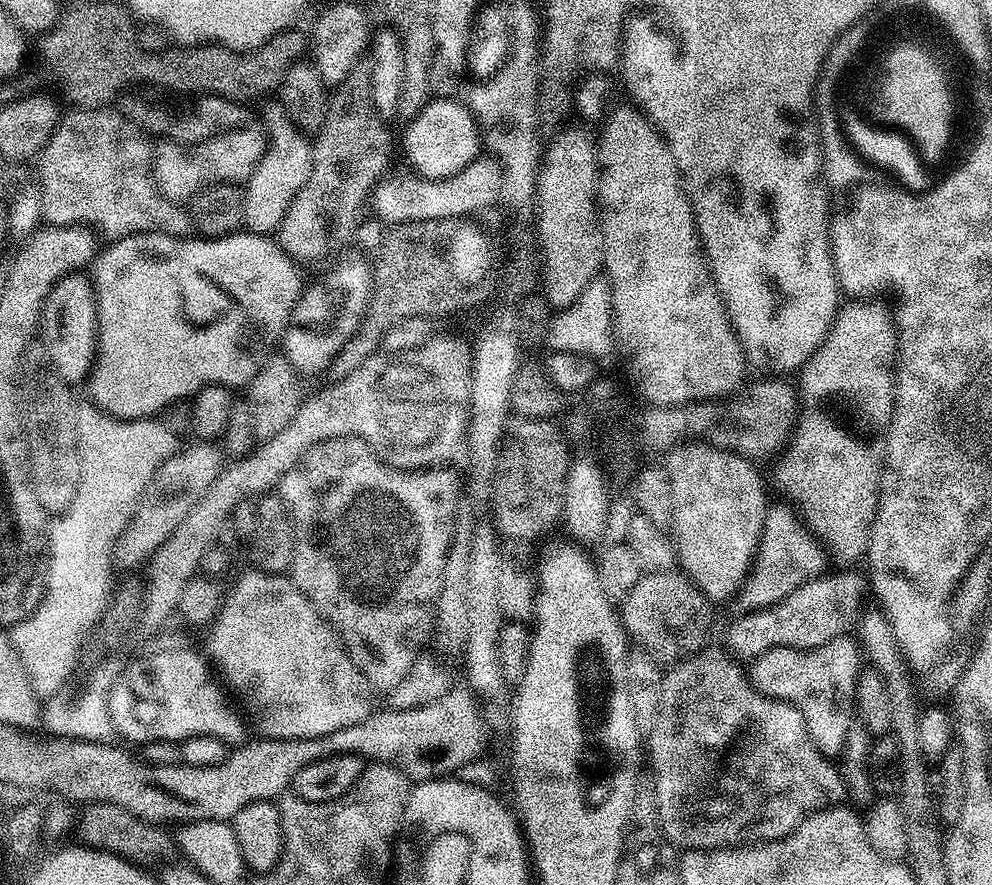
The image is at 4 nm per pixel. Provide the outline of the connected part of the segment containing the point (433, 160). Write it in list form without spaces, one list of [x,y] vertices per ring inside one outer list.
[[[456,98],[429,99],[415,113],[417,116],[404,132],[404,156],[412,163],[411,171],[425,180],[446,180],[470,166],[481,155],[480,130],[476,120],[467,103],[460,101],[459,104],[458,101]]]

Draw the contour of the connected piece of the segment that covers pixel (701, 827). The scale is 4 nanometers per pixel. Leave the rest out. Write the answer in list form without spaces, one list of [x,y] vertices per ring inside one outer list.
[[[705,647],[669,667],[664,672],[662,682],[662,706],[658,706],[658,718],[654,726],[646,733],[646,764],[652,767],[650,779],[656,787],[656,805],[658,806],[658,822],[664,831],[664,839],[677,850],[694,848],[739,848],[750,844],[759,844],[766,840],[777,840],[790,834],[805,818],[822,808],[835,808],[846,800],[844,783],[840,777],[840,769],[829,757],[823,756],[814,746],[810,734],[806,730],[806,722],[802,714],[785,700],[775,700],[764,696],[752,685],[749,673],[744,672],[739,663],[727,651]]]

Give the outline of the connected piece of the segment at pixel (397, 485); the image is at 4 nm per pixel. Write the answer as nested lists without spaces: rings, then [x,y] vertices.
[[[343,436],[314,446],[288,471],[278,485],[280,501],[288,507],[288,513],[294,522],[296,541],[290,579],[299,586],[302,594],[306,594],[308,601],[319,610],[321,616],[336,629],[344,649],[348,652],[348,657],[352,659],[354,666],[358,666],[358,670],[362,670],[366,682],[377,693],[391,694],[398,686],[398,682],[402,682],[402,678],[410,674],[410,666],[414,666],[414,662],[425,651],[424,643],[427,640],[429,643],[434,632],[438,590],[442,590],[442,574],[446,570],[448,547],[456,529],[456,514],[462,508],[460,480],[450,469],[451,467],[441,466],[419,472],[407,472],[382,462],[376,457],[374,450],[370,450],[370,446],[362,442],[362,438]]]

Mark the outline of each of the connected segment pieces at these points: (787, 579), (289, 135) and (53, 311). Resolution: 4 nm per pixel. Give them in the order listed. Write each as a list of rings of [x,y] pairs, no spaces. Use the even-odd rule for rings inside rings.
[[[787,502],[779,503],[773,503],[768,509],[760,535],[760,547],[756,549],[756,558],[738,593],[744,612],[756,612],[759,608],[769,608],[782,602],[806,582],[819,580],[825,575],[827,568],[824,567],[830,564],[828,553],[804,525],[796,509]]]
[[[272,98],[268,102],[261,110],[259,120],[268,137],[268,149],[242,188],[244,228],[257,234],[272,234],[279,229],[294,194],[298,194],[298,190],[302,190],[302,185],[310,178],[312,165],[312,140],[288,117],[279,99]]]
[[[83,271],[64,276],[50,290],[40,318],[39,335],[45,350],[50,354],[52,368],[69,386],[87,381],[92,362],[96,359],[96,290]]]

